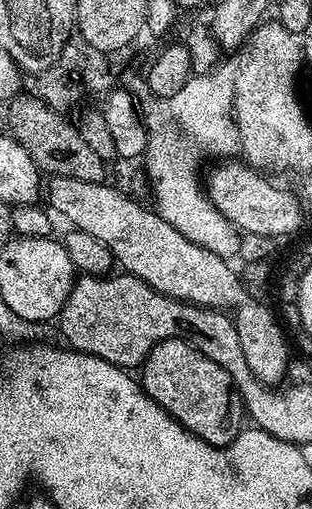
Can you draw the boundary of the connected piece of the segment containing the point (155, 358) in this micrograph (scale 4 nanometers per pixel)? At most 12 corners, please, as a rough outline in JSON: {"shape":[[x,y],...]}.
{"shape":[[168,338],[139,367],[145,394],[222,448],[229,373]]}

